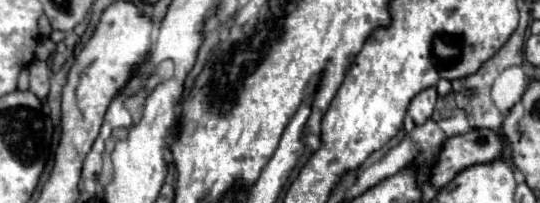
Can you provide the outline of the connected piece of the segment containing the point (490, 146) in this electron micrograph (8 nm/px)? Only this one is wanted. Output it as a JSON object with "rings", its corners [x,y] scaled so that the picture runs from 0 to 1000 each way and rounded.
{"rings":[[[876,635],[861,665],[831,675],[820,704],[813,803],[802,833],[798,901],[806,921],[824,921],[843,882],[846,852],[857,833],[883,813],[883,803],[909,803],[928,783],[935,695],[924,655],[909,635]]]}

